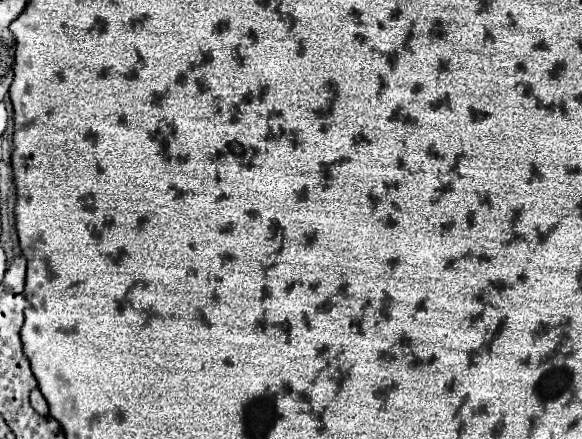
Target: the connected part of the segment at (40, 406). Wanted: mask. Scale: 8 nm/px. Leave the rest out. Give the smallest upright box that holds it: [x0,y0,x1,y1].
[30,388,50,416]

